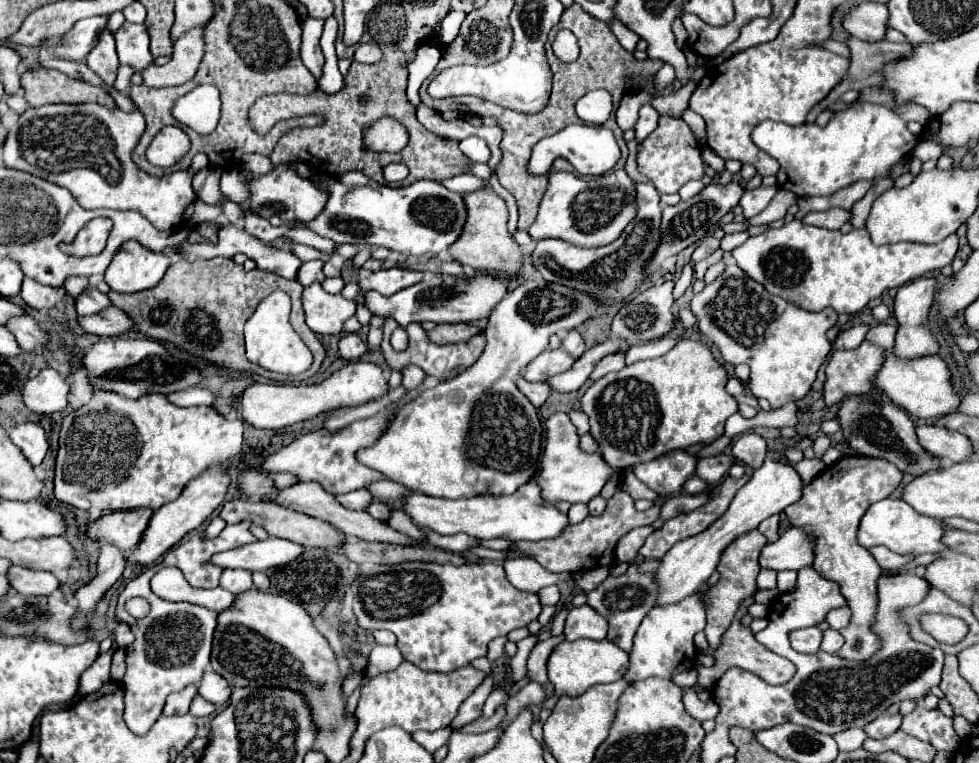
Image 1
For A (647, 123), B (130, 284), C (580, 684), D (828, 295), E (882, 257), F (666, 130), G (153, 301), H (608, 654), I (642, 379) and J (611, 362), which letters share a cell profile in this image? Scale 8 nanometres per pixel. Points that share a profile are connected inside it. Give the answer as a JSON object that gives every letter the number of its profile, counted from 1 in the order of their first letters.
{"A":1,"B":2,"C":3,"D":4,"E":4,"F":5,"G":6,"H":3,"I":7,"J":8}

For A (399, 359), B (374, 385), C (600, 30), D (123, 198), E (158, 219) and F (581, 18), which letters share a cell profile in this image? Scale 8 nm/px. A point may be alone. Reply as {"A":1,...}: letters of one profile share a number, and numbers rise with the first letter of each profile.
{"A":1,"B":2,"C":3,"D":4,"E":4,"F":3}

